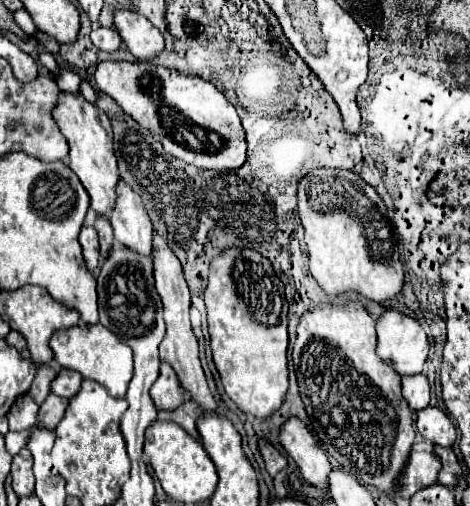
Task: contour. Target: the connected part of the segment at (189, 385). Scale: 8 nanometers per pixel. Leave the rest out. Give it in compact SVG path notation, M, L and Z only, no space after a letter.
M154 232L154 242L152 242L152 260L154 260L154 278L156 278L156 290L162 298L164 304L164 320L166 320L166 336L160 344L160 360L170 362L178 374L178 380L182 384L182 388L186 392L190 392L190 396L198 402L198 406L204 412L214 412L216 410L216 400L212 398L208 384L206 384L206 376L202 372L202 364L198 358L198 340L192 332L190 326L190 318L188 318L188 310L190 310L190 292L188 292L188 284L184 280L182 274L182 264L176 258L176 254L170 250L168 242Z

